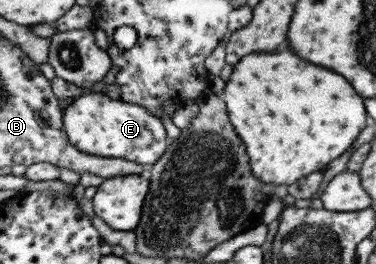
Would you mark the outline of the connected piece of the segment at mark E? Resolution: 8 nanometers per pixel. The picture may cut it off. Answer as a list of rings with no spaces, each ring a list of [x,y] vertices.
[[[88,92],[74,98],[62,112],[62,125],[67,140],[78,151],[132,161],[140,165],[153,164],[167,148],[168,139],[160,118],[144,107],[109,98],[104,92]]]

